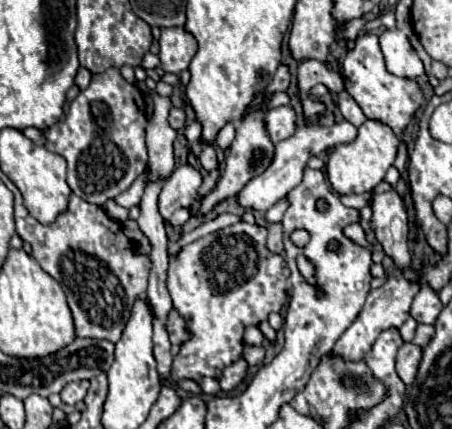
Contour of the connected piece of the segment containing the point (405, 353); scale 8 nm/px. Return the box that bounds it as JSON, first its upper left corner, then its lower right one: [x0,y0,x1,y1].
[397,344,421,386]

